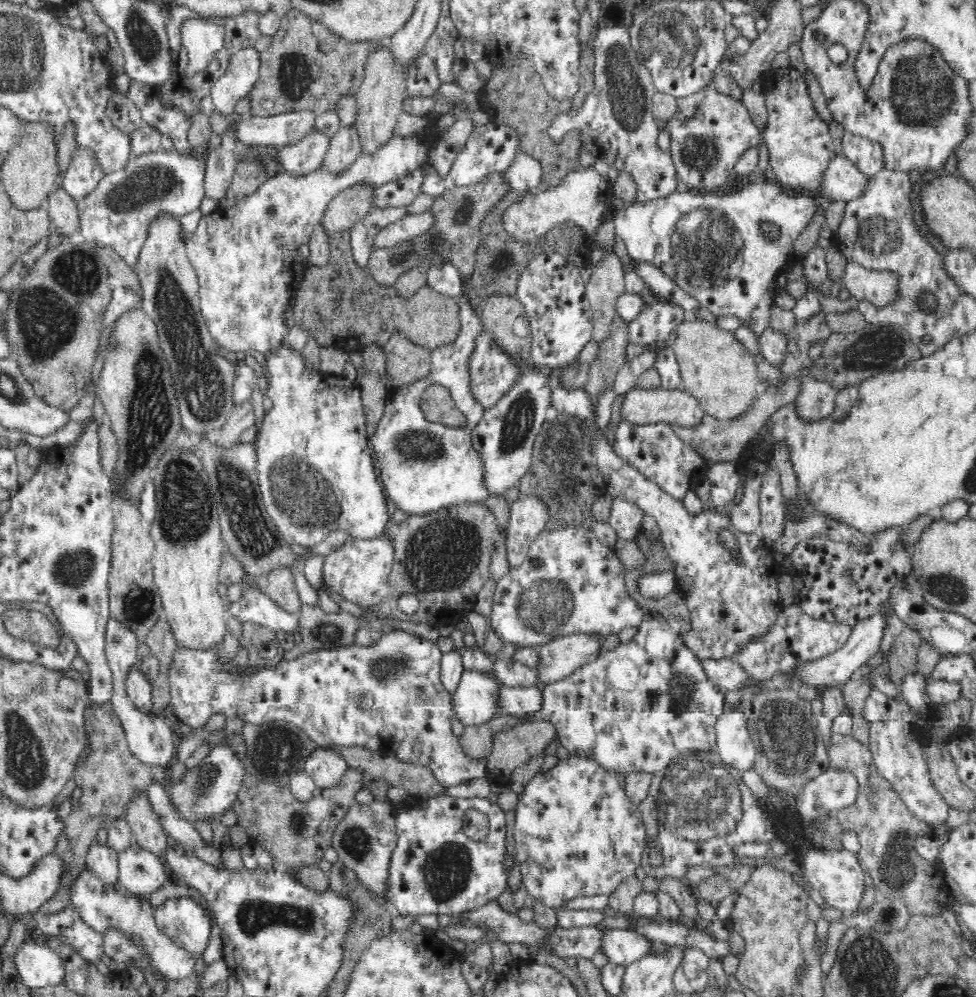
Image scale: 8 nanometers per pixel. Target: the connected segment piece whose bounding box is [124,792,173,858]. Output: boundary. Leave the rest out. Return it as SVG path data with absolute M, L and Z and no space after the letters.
M146 792L129 805L124 819L130 825L132 838L142 849L158 858L164 857L164 852L173 842L158 822L157 814L148 803Z

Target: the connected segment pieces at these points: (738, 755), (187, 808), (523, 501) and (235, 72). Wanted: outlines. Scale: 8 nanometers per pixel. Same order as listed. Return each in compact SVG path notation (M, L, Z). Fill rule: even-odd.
M739 707L724 712L715 727L717 746L714 752L724 763L741 772L753 769L757 753L747 725Z
M230 745L213 746L210 752L200 760L196 769L186 771L182 782L180 780L173 781L175 788L170 788L169 791L178 811L182 813L182 817L186 817L190 822L196 822L196 820L212 822L231 808L240 786L247 777L243 760L236 756L236 752Z
M521 494L509 508L509 524L504 538L507 559L517 567L528 556L533 540L544 531L550 518L548 506L536 494Z
M253 48L238 50L232 56L224 76L213 84L210 102L215 106L216 114L230 116L236 110L236 104L250 95L259 77L260 53Z

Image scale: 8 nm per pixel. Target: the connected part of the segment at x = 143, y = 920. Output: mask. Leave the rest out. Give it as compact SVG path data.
M84 873L74 883L72 890L72 904L78 914L97 932L104 932L110 925L116 925L123 932L139 936L138 941L148 949L152 955L153 965L169 980L180 980L192 974L196 966L196 957L186 947L176 943L170 936L163 934L155 923L154 908L149 901L144 901L138 895L130 895L125 890L116 891L112 885L102 882L99 878L92 878Z

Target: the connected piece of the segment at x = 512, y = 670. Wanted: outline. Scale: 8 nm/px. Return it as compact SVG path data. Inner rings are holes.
M497 658L492 675L502 685L508 687L528 687L536 685L539 674L534 669L514 660Z

